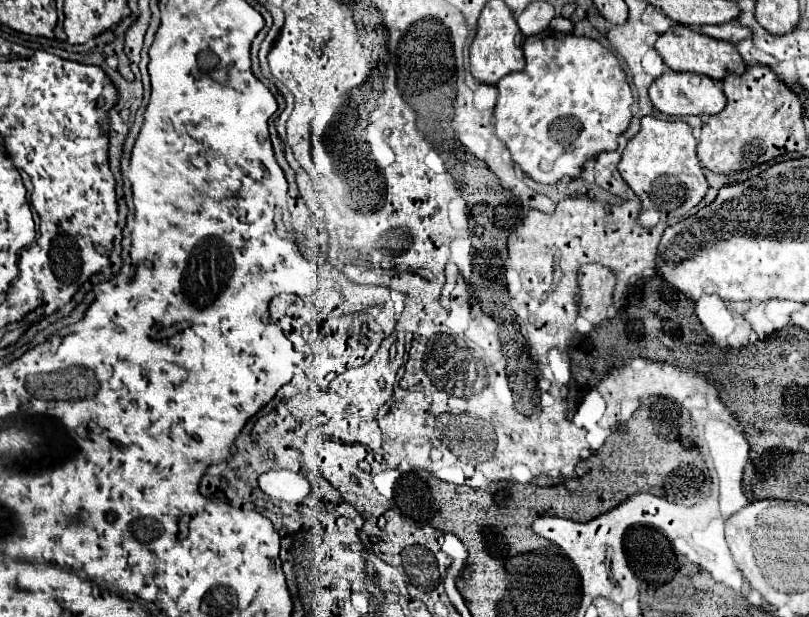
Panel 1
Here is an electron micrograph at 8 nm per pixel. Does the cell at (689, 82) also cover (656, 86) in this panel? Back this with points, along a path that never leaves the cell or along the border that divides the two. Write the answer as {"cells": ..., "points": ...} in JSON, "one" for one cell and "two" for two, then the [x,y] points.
{"cells":"one","points":[[673,83]]}

